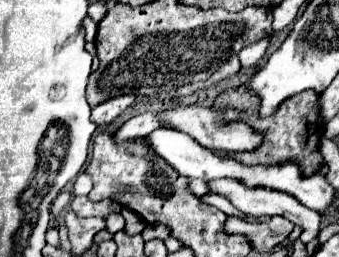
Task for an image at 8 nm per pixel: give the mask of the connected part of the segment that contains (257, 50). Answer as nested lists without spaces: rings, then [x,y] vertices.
[[[264,38],[264,40],[260,40],[260,42],[252,44],[252,46],[242,48],[242,50],[240,50],[240,54],[238,54],[242,68],[248,68],[248,66],[258,64],[258,62],[260,62],[260,58],[264,56],[266,48],[268,48],[268,42],[270,42],[270,38]]]

